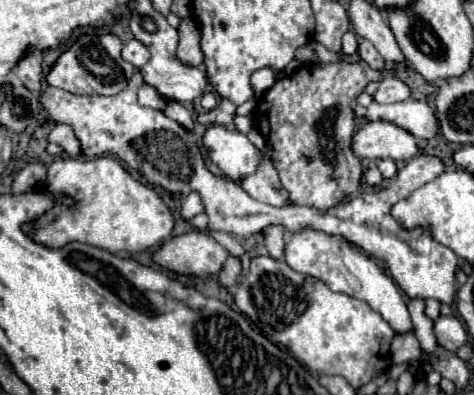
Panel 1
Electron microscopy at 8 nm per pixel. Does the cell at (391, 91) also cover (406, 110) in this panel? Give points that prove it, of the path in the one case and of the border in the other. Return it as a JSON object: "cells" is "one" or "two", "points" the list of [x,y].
{"cells":"two","points":[[374,100],[382,104],[389,104],[406,101],[407,99],[413,97]]}

